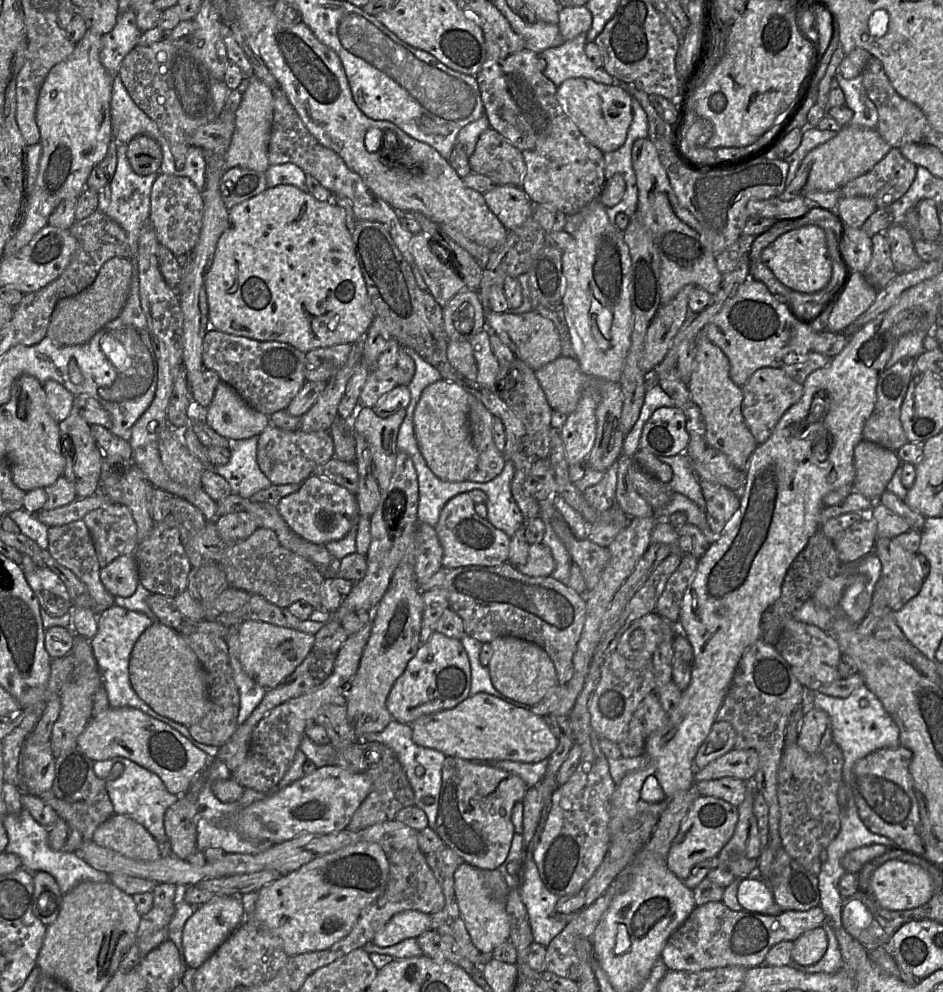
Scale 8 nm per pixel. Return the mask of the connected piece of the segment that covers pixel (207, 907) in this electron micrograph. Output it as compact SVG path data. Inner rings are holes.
M213 895L209 901L194 909L182 931L183 960L187 968L199 968L244 920L241 896Z

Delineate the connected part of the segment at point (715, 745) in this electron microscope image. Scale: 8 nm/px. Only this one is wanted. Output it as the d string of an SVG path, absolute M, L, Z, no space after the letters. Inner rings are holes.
M716 720L694 758L694 771L735 748L736 733L728 721Z

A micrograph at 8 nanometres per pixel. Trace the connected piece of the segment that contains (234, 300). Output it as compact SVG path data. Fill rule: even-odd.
M290 184L268 187L263 192L229 209L229 225L218 239L204 284L211 328L258 341L287 343L303 353L338 344L353 344L365 336L374 319L374 308L355 254L351 232L346 224L346 211L333 202L319 201L309 192L304 192Z

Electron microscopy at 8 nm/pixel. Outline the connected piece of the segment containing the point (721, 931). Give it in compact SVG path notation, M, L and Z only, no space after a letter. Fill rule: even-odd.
M721 901L696 907L684 923L668 938L661 959L668 970L698 972L707 969L740 966L751 968L765 964L768 951L782 941L794 942L802 934L823 927L827 918L821 907L808 911L784 911L761 914L733 911Z

